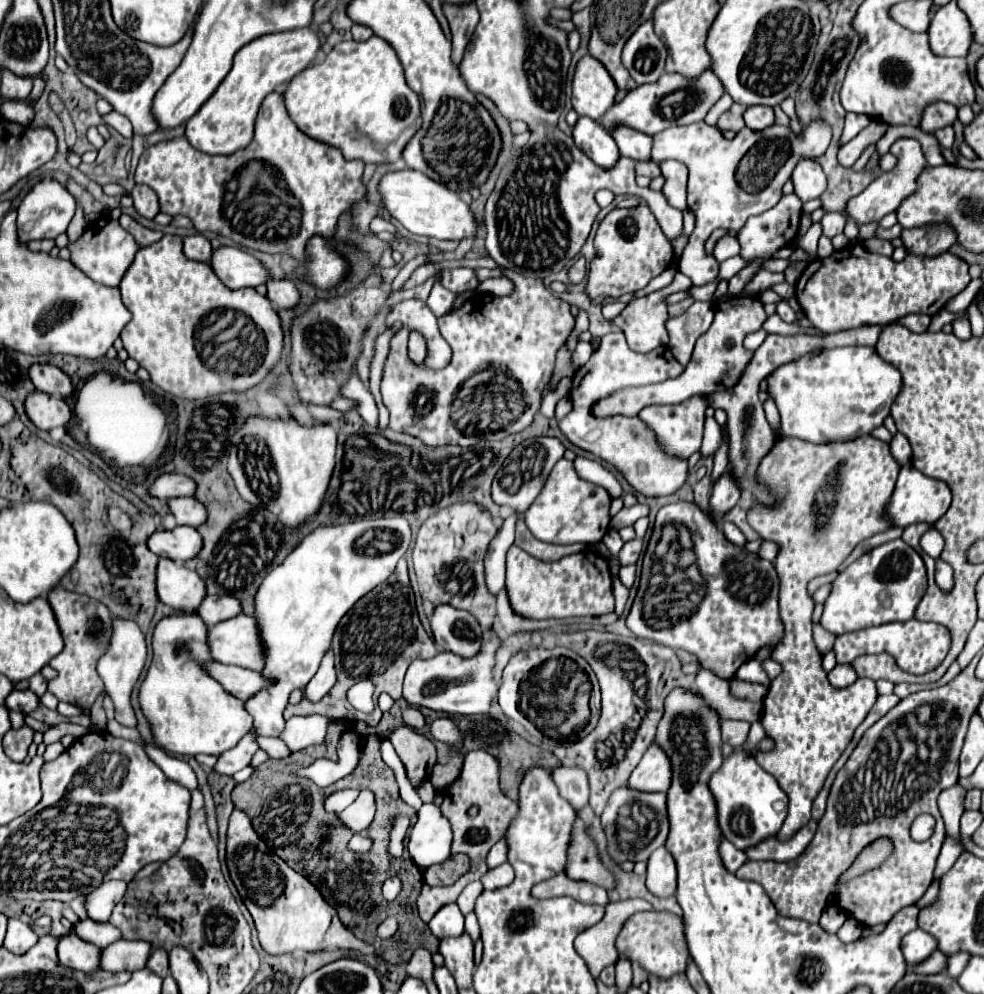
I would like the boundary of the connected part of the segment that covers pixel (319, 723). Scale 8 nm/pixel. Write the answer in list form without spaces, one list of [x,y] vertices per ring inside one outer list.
[[[306,715],[306,717],[290,717],[282,739],[290,747],[290,751],[302,751],[310,745],[318,745],[324,741],[326,731],[332,723],[340,723],[340,719],[328,719],[322,715]]]

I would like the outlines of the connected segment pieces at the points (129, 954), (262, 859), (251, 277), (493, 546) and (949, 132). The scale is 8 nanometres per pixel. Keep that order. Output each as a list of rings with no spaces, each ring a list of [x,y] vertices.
[[[120,939],[114,945],[102,949],[102,969],[112,971],[112,973],[116,971],[134,973],[146,967],[150,953],[152,953],[152,947],[148,941]]]
[[[238,809],[230,817],[226,863],[244,905],[254,917],[258,939],[266,953],[284,955],[298,949],[320,951],[322,947],[362,949],[366,945],[364,941],[354,937],[354,933],[340,921],[338,911],[324,901],[322,893],[304,875],[296,873],[266,847],[266,843],[254,833],[246,813]]]
[[[220,247],[210,259],[210,267],[230,289],[266,285],[276,275],[262,261],[238,247]]]
[[[510,515],[498,537],[490,543],[490,553],[486,553],[486,583],[490,585],[490,593],[498,593],[504,587],[504,563],[506,563],[506,551],[514,543],[514,527],[516,527],[516,515]]]
[[[952,127],[938,129],[938,131],[934,133],[934,137],[938,139],[938,143],[940,143],[940,147],[942,147],[942,149],[950,149],[950,147],[952,147],[952,143],[954,143],[954,129],[952,129]]]

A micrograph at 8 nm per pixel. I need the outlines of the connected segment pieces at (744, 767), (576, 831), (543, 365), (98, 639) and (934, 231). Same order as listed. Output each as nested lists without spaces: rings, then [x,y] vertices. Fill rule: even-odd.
[[[734,751],[728,759],[724,759],[722,769],[710,777],[710,791],[714,791],[714,799],[718,801],[718,821],[722,835],[740,851],[752,849],[774,837],[788,815],[786,793],[780,789],[778,781],[754,761],[752,753]]]
[[[578,819],[572,825],[570,845],[566,849],[566,873],[578,881],[590,881],[610,889],[614,885],[614,875],[606,871],[600,863],[594,841],[586,835],[586,825]]]
[[[506,271],[506,277],[516,285],[516,291],[512,295],[494,297],[490,293],[476,293],[456,311],[438,317],[440,333],[452,347],[452,361],[448,363],[448,367],[440,371],[428,371],[410,365],[410,359],[406,355],[388,355],[382,379],[382,399],[390,411],[390,429],[420,437],[426,445],[470,447],[480,439],[504,439],[506,435],[518,433],[532,423],[532,417],[540,405],[540,393],[553,375],[556,353],[574,329],[574,315],[570,313],[570,303],[552,295],[542,285],[542,279],[522,277],[520,273],[510,271]],[[498,371],[508,379],[508,393],[500,391]],[[478,373],[482,373],[482,377],[478,377],[478,381],[470,381],[472,385],[468,387],[468,397],[462,399],[464,383],[468,383],[468,379]]]
[[[58,587],[54,593],[48,595],[48,601],[54,609],[56,621],[60,625],[60,633],[64,637],[64,651],[56,655],[50,665],[58,671],[58,677],[48,683],[48,691],[58,697],[58,701],[72,703],[80,707],[84,713],[90,711],[94,701],[104,693],[104,683],[96,671],[96,663],[102,653],[110,647],[112,637],[112,615],[110,609],[102,603],[92,601],[86,595],[76,595]]]
[[[948,223],[904,229],[900,237],[910,253],[922,253],[922,255],[938,255],[942,251],[948,251],[950,245],[954,245],[956,241],[954,227]]]

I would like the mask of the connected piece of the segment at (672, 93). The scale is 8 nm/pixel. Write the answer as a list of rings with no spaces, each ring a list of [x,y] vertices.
[[[706,71],[696,81],[686,81],[686,77],[678,77],[678,73],[664,73],[654,83],[634,87],[620,103],[616,103],[606,115],[602,115],[600,125],[610,133],[616,127],[624,125],[646,135],[656,135],[668,127],[680,127],[702,121],[708,109],[722,97],[722,93],[722,83],[712,71]]]

